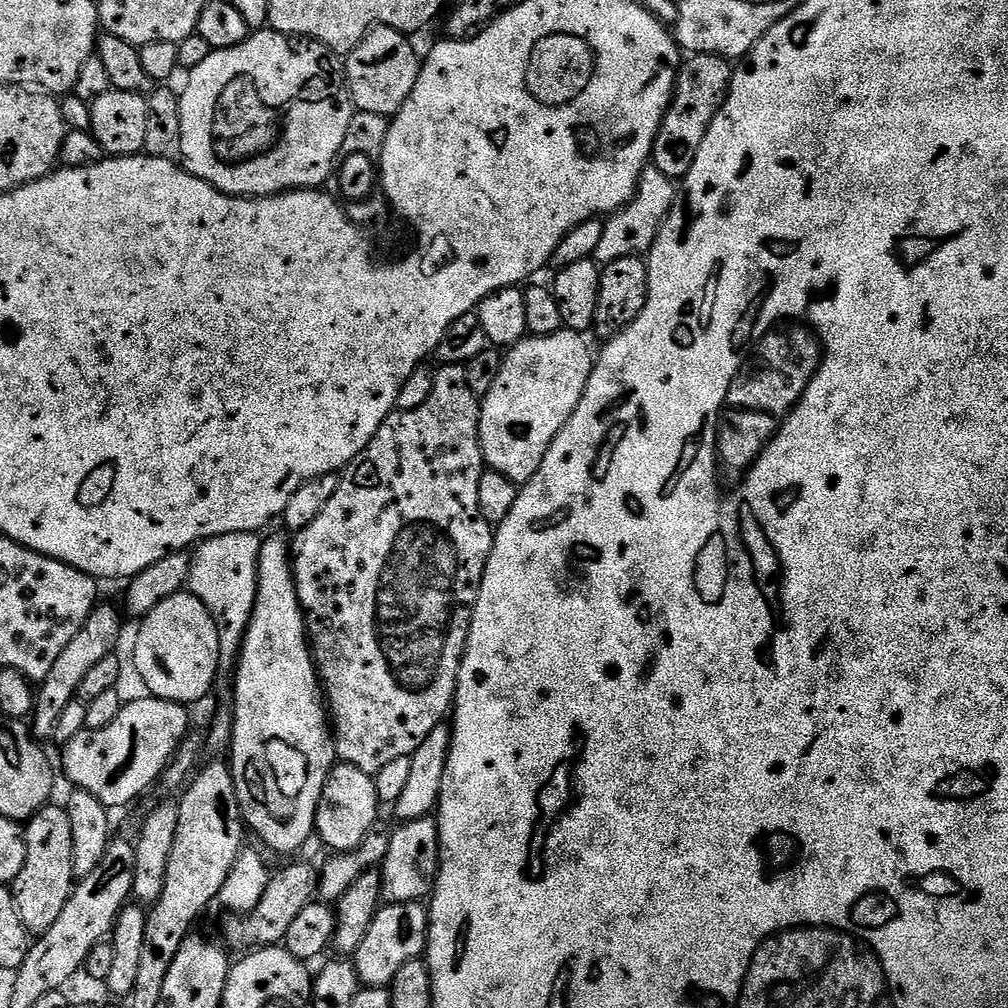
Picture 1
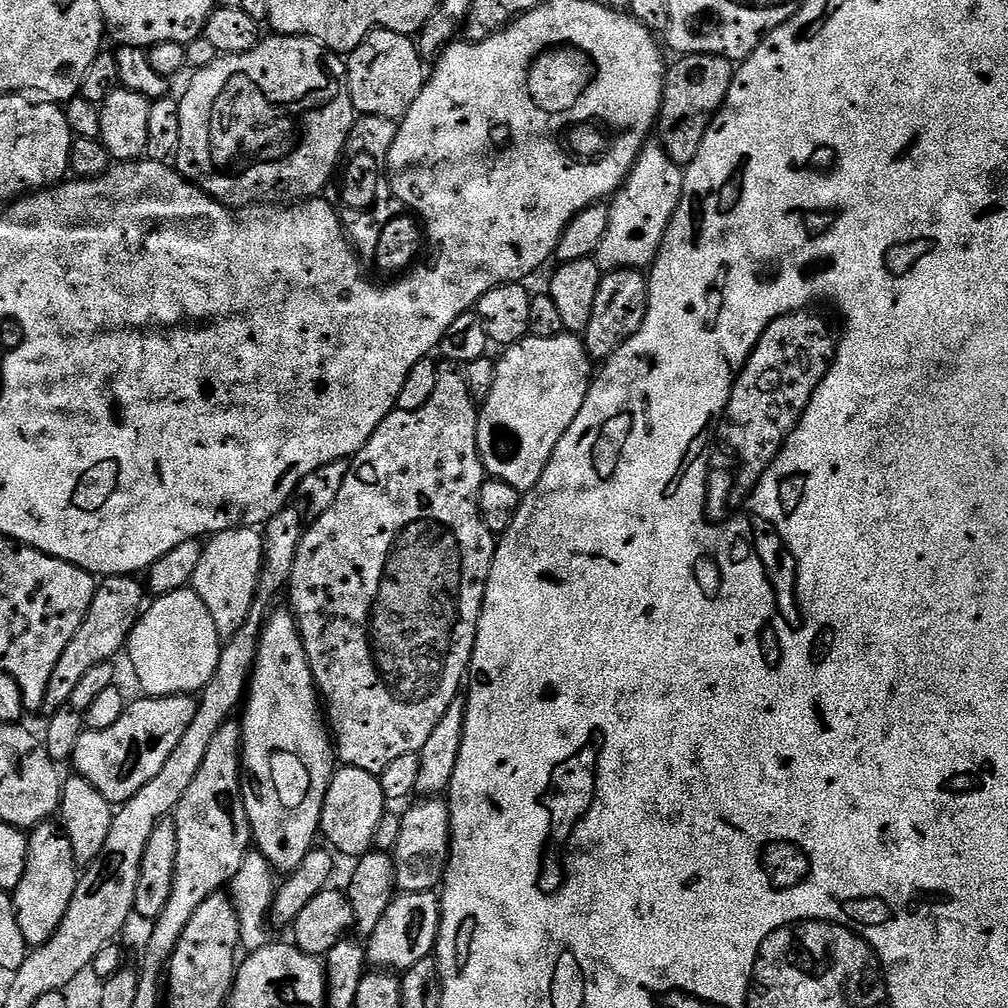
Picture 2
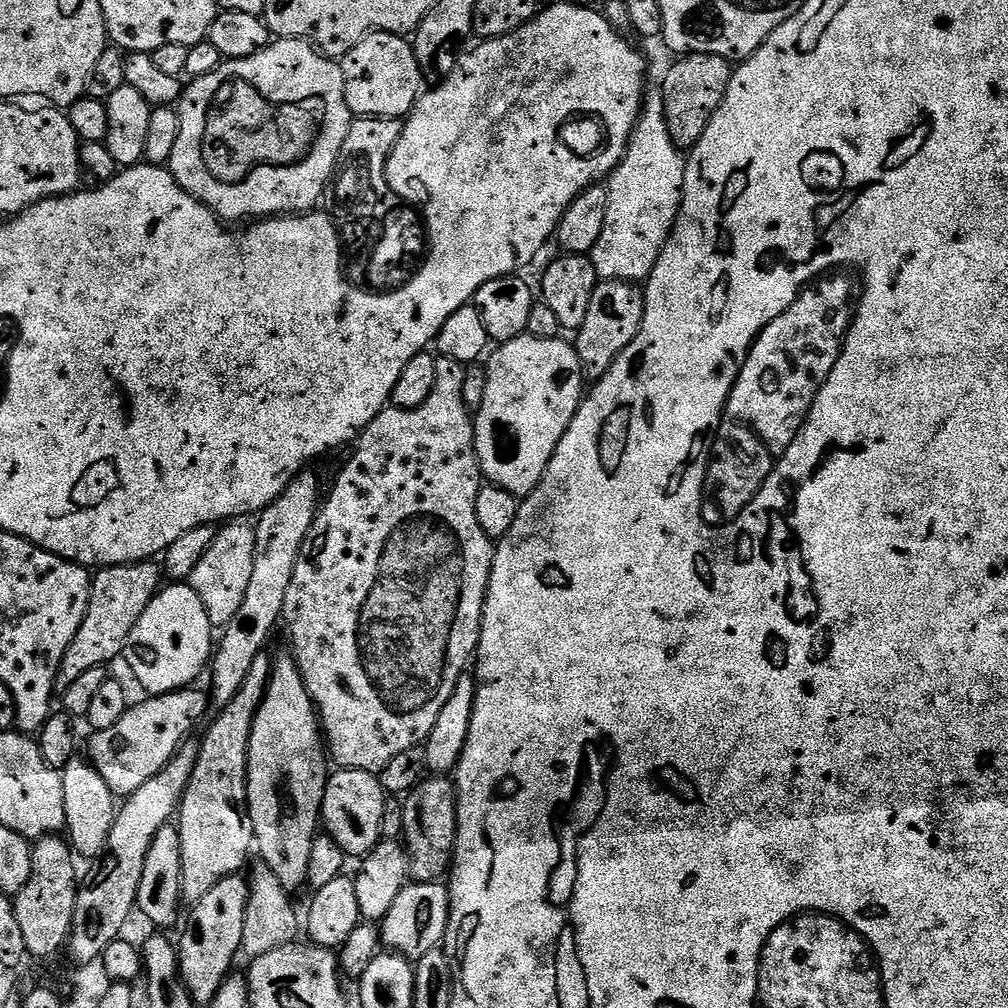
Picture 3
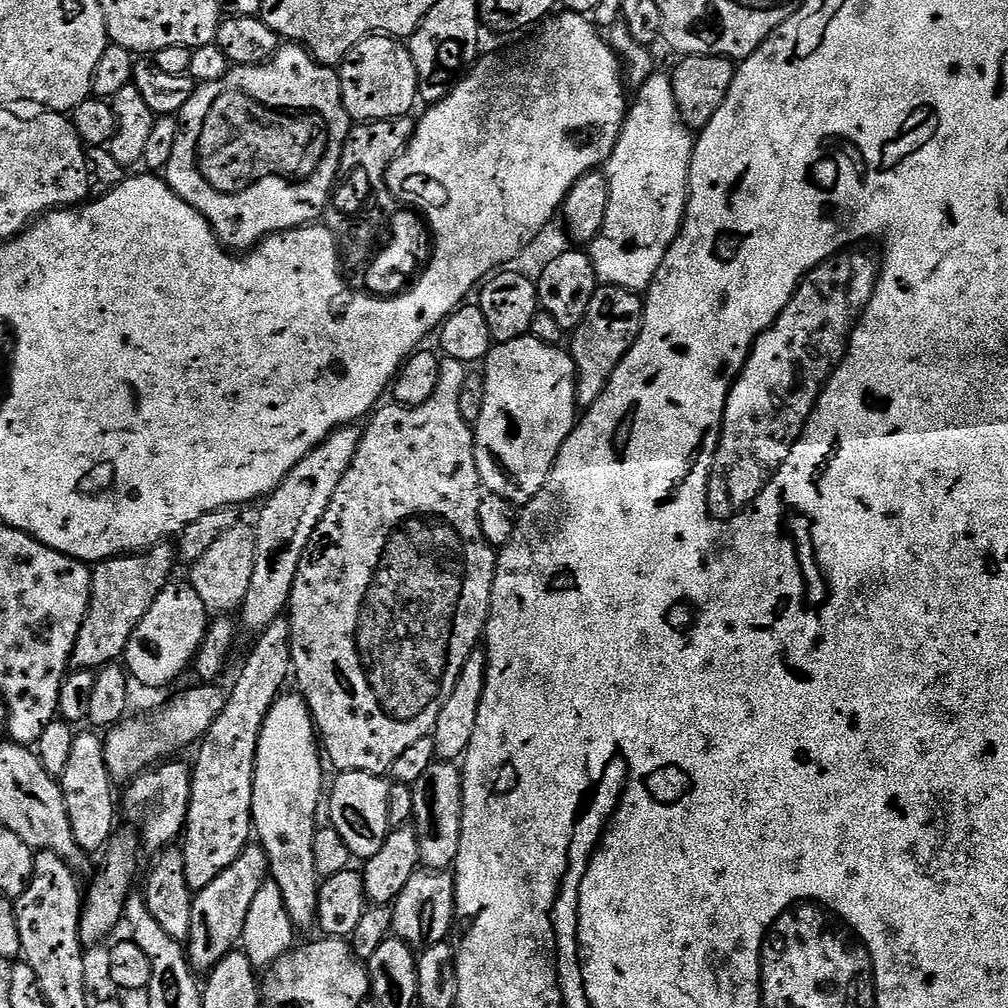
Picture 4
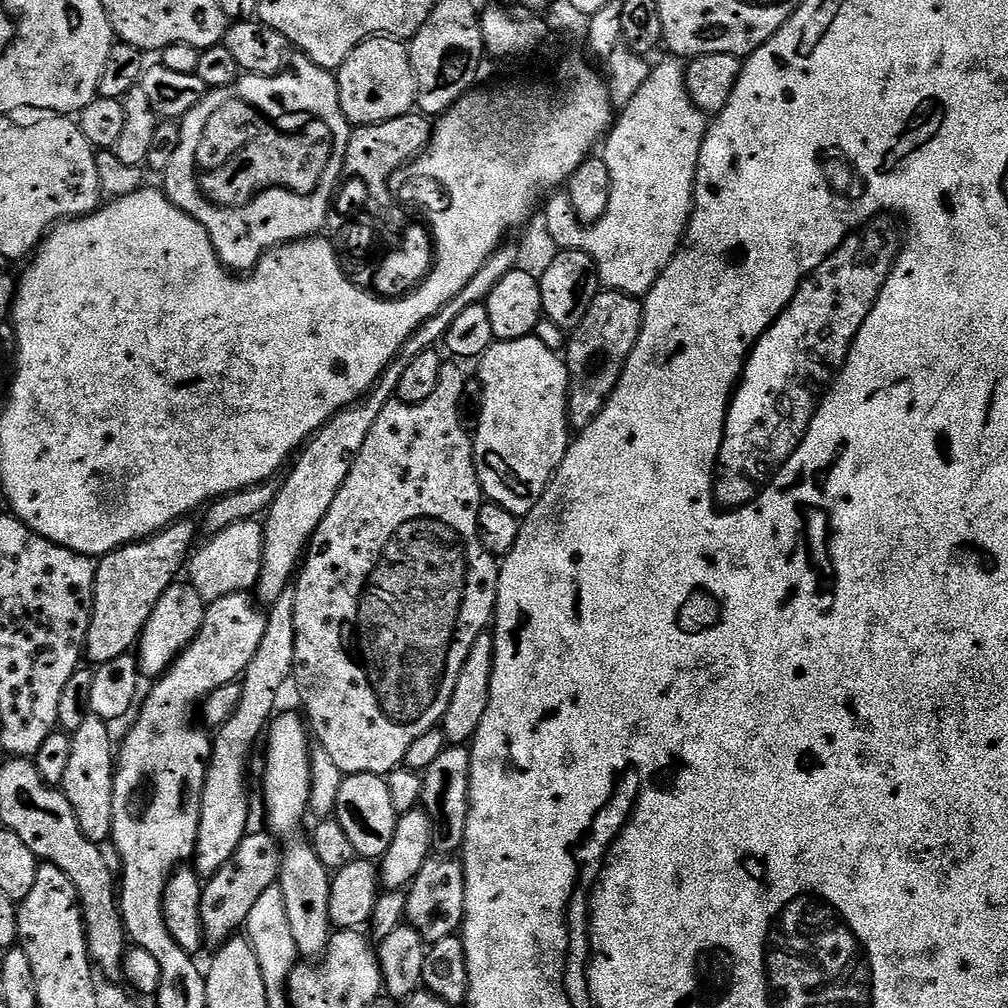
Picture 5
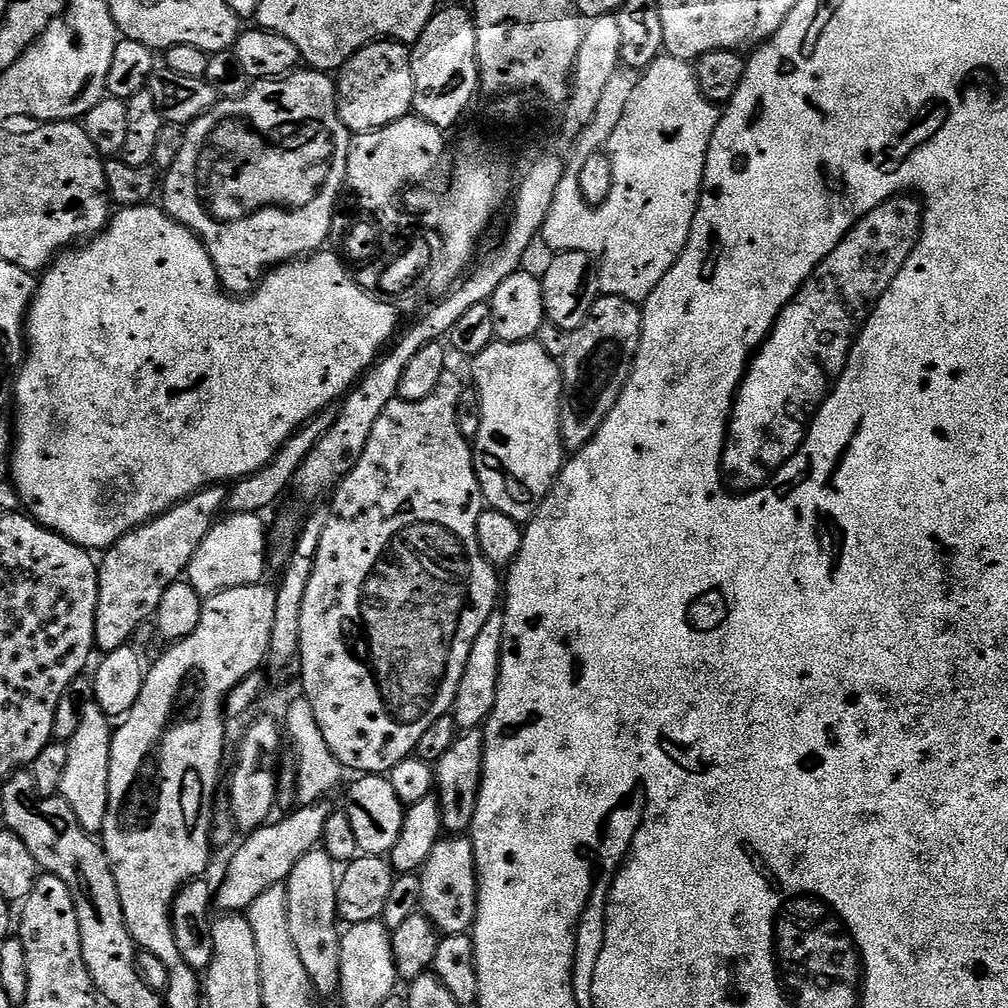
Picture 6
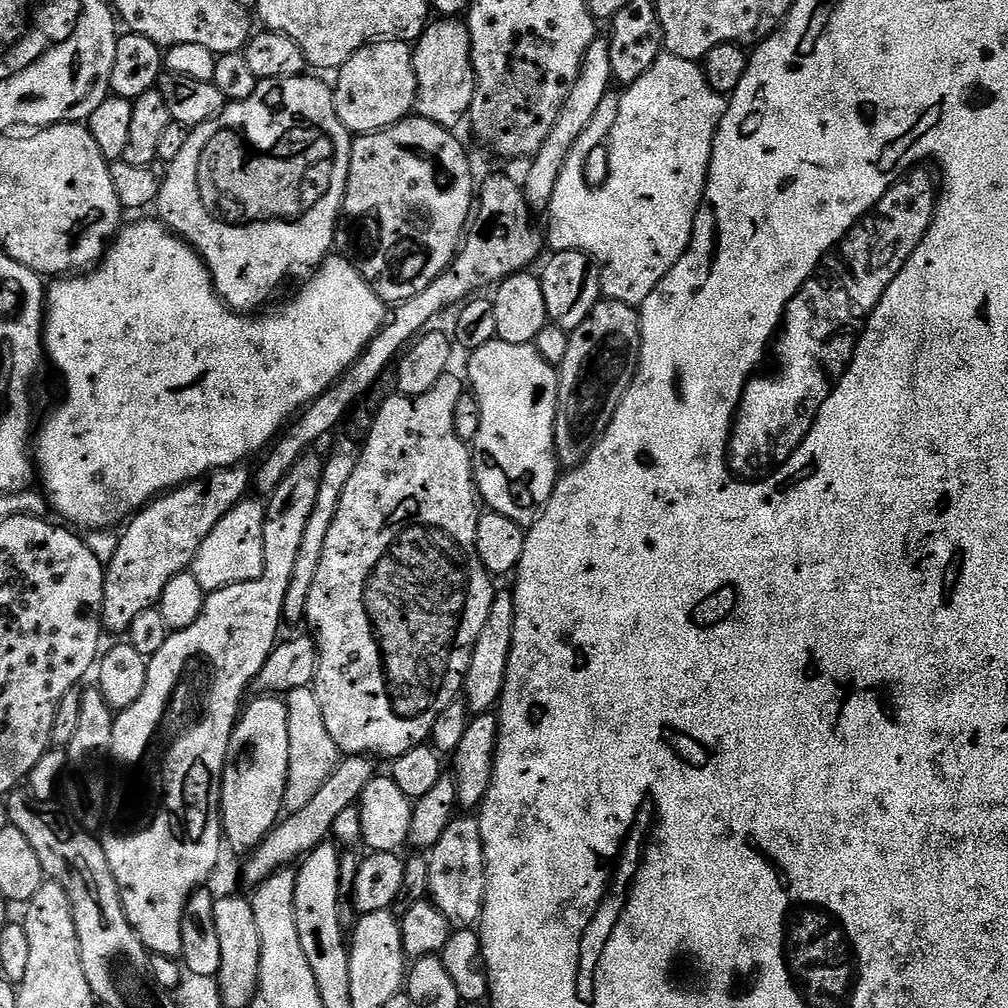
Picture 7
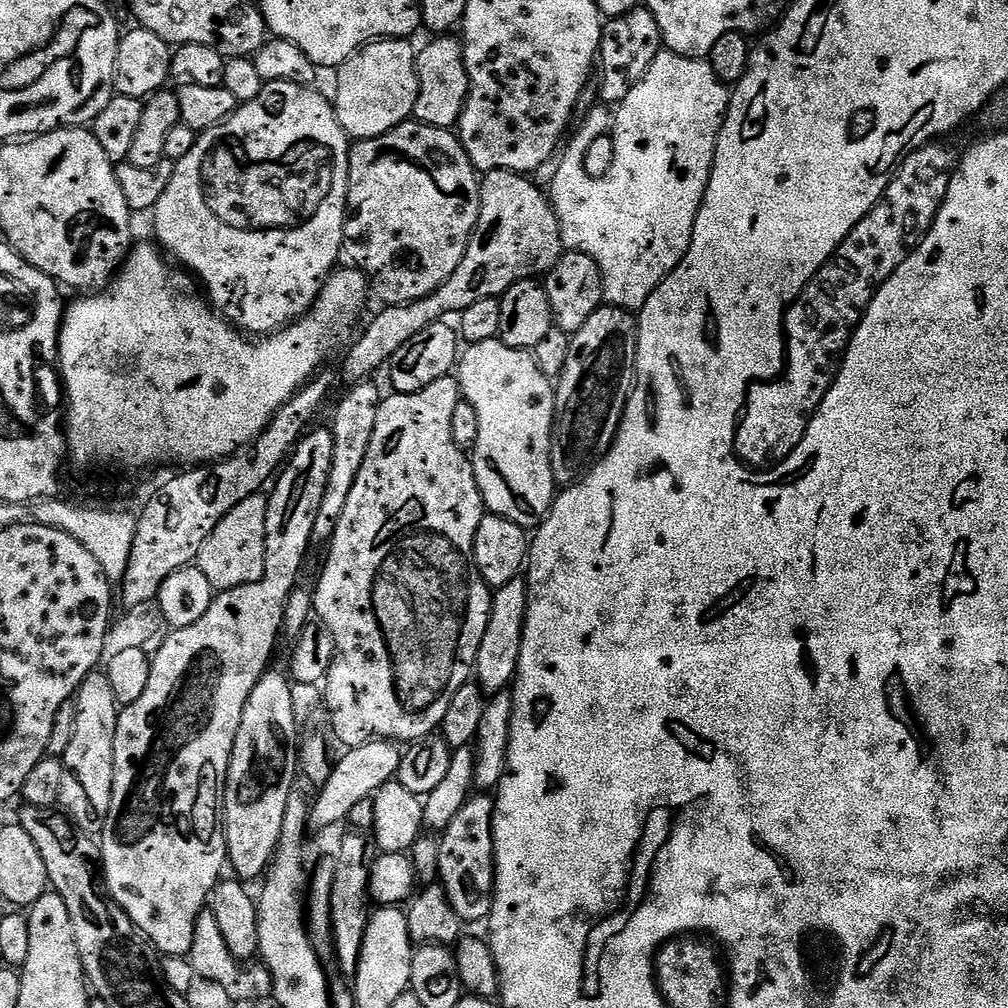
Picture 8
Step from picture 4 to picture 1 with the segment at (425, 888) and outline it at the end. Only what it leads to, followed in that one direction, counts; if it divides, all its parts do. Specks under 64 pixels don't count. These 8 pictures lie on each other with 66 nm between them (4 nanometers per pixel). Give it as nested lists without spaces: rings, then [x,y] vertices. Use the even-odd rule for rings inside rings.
[[[385,903],[376,911],[366,939],[358,946],[354,957],[356,973],[365,988],[388,988],[394,974],[406,966],[406,962],[421,959],[428,947],[428,908],[423,903]]]

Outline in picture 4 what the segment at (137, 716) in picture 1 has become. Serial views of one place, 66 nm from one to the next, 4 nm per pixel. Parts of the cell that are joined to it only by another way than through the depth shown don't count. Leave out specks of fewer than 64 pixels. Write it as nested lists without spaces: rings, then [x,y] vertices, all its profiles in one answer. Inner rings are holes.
[[[200,682],[197,685],[197,688],[174,697],[165,708],[160,708],[149,716],[140,716],[137,720],[125,719],[103,737],[106,766],[113,781],[131,782],[140,773],[149,771],[157,762],[171,757],[168,756],[171,752],[176,752],[179,748],[188,748],[192,743],[193,747],[203,740],[214,718],[222,714],[228,701],[228,692],[220,689],[219,683],[216,682]]]

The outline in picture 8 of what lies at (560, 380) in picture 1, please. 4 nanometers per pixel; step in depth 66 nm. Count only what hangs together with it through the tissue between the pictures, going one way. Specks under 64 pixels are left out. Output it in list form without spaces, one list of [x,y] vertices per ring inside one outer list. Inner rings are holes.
[[[500,339],[469,344],[458,356],[460,395],[478,416],[478,438],[470,452],[472,469],[485,509],[526,530],[532,530],[552,509],[558,485],[552,477],[548,449],[552,447],[552,419],[556,413],[556,390],[553,381],[542,374],[531,351],[511,348]]]

